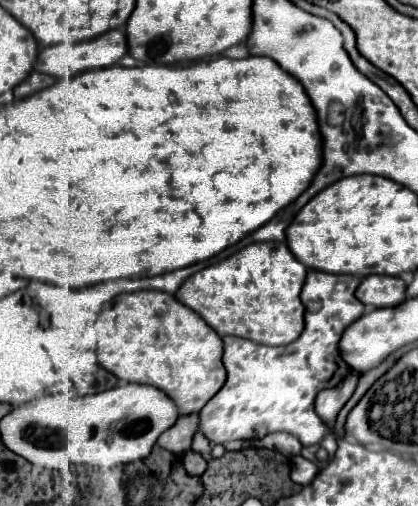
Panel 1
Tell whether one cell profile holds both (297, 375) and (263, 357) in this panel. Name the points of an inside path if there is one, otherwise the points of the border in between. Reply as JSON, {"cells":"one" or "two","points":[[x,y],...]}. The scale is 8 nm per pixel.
{"cells":"one","points":[[272,373]]}

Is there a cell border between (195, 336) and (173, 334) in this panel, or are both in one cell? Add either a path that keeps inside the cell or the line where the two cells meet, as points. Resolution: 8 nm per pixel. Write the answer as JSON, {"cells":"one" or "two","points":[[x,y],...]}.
{"cells":"one","points":[[183,339]]}

